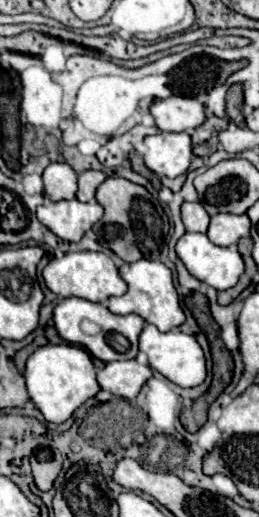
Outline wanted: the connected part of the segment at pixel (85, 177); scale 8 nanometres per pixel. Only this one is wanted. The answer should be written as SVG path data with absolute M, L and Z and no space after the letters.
M84 171L78 175L78 199L80 201L94 201L96 189L100 187L100 183L106 179L106 175L102 171Z

